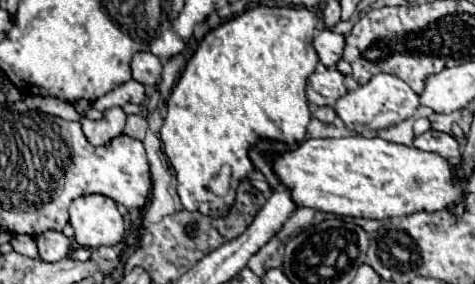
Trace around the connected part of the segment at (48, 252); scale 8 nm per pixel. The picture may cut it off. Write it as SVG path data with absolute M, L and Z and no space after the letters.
M44 232L36 238L40 258L44 262L58 262L70 254L70 240L62 232Z

